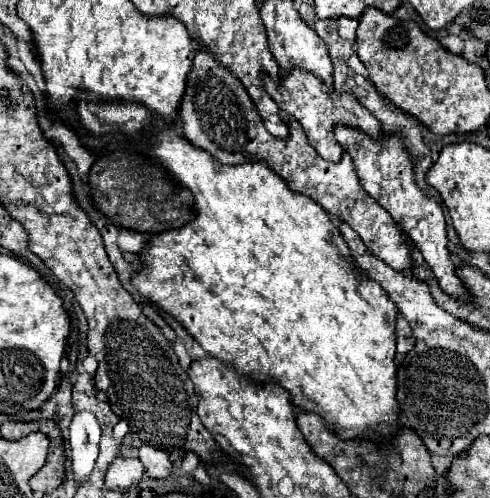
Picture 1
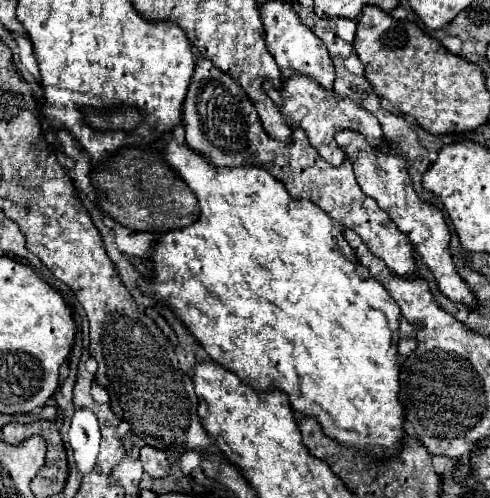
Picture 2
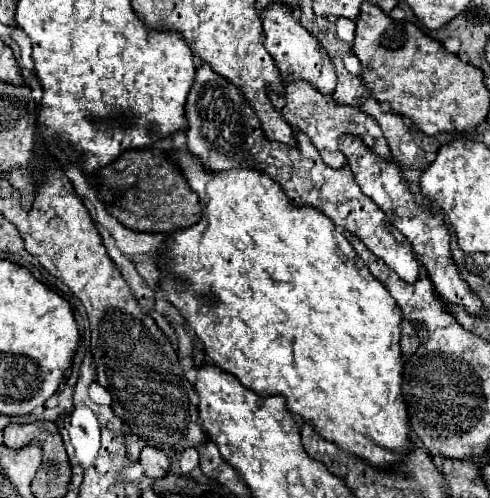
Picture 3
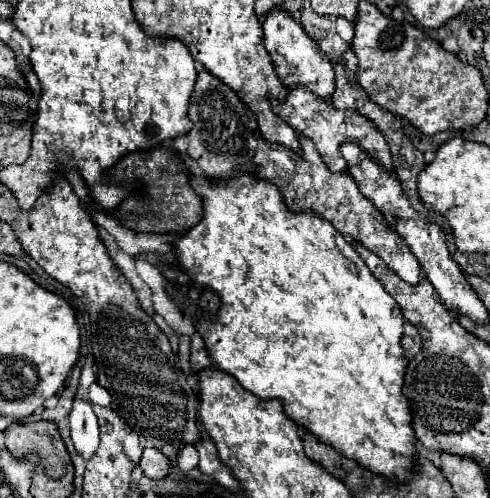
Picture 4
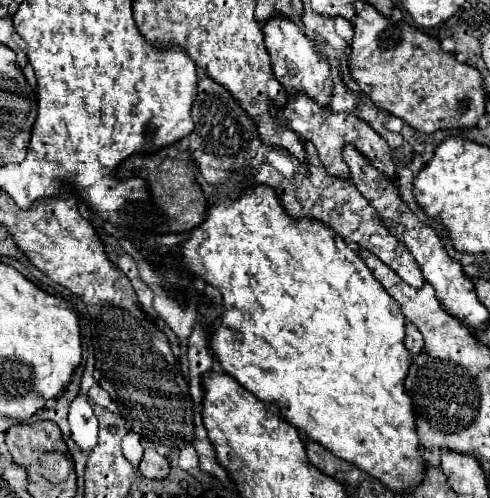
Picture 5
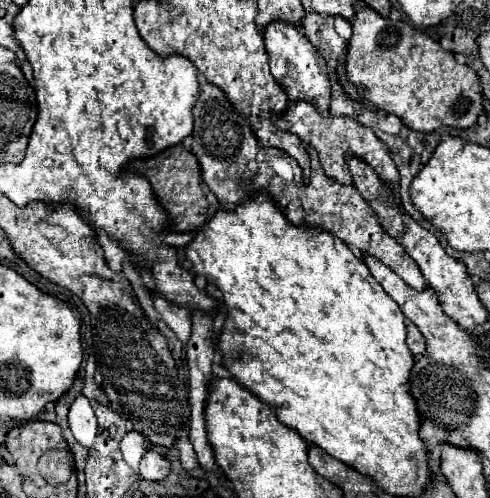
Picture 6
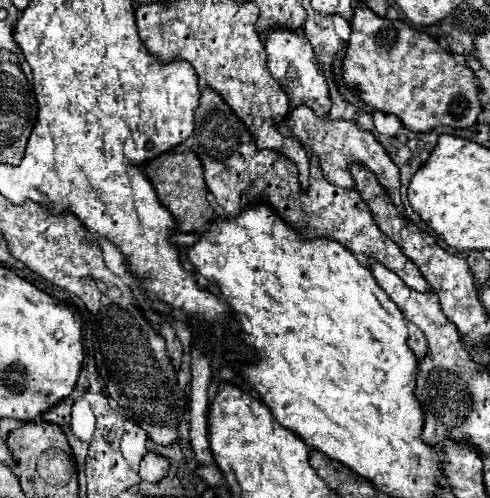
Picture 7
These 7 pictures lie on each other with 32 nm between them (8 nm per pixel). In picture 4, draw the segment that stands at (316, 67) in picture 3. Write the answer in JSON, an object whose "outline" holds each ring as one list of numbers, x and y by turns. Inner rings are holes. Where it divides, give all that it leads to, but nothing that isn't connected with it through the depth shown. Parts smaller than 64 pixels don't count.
{"outline":[[280,6,272,8,264,18,262,18,262,28,264,28,264,42,266,50,272,56,274,68,286,88,304,84,312,92,316,92,320,98,330,98,334,88,336,88,336,78,334,78,334,66,330,64,328,56,320,52,318,44,306,34,306,30]]}

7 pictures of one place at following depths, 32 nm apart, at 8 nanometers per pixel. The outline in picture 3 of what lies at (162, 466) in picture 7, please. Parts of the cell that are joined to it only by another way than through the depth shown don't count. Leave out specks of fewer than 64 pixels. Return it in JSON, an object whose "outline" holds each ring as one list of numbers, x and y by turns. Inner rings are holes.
{"outline":[[152,446,142,448,140,464,144,468,144,474,150,476,150,478,164,478,168,474,168,470,170,470,168,456,162,450,152,448]]}

